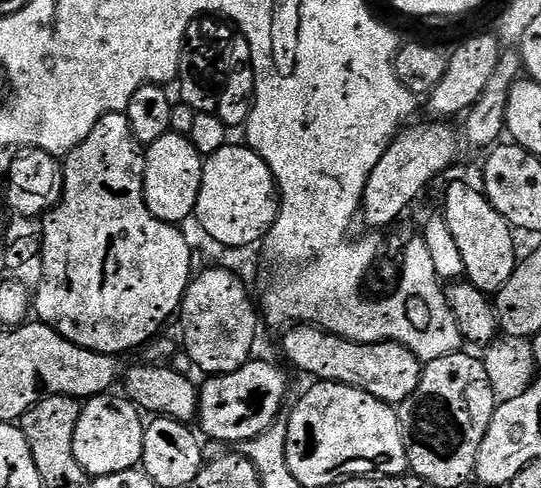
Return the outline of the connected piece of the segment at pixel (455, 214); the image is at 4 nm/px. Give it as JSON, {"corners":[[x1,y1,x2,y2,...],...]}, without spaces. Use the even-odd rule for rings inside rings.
{"corners":[[450,183,446,187,446,208,444,214,452,238,460,248,460,258,464,261,465,278,476,289,487,293,498,292,518,268,520,254,514,244,515,228,486,199,477,186,470,183]]}

